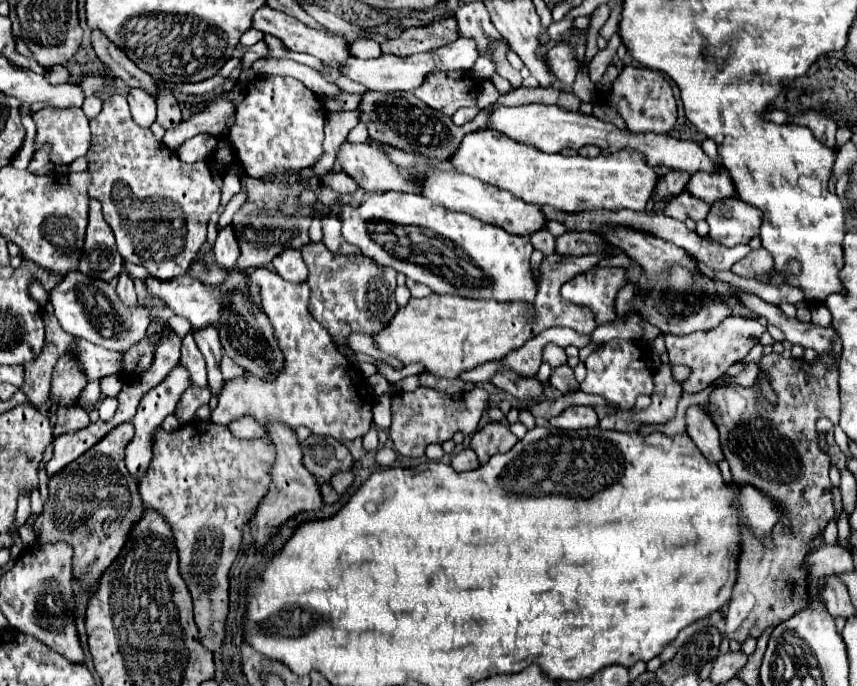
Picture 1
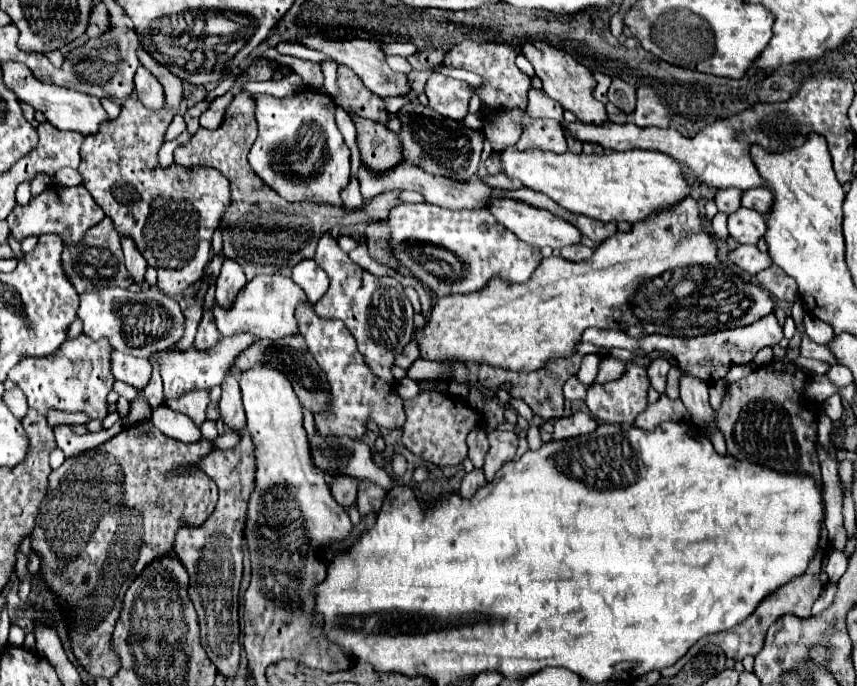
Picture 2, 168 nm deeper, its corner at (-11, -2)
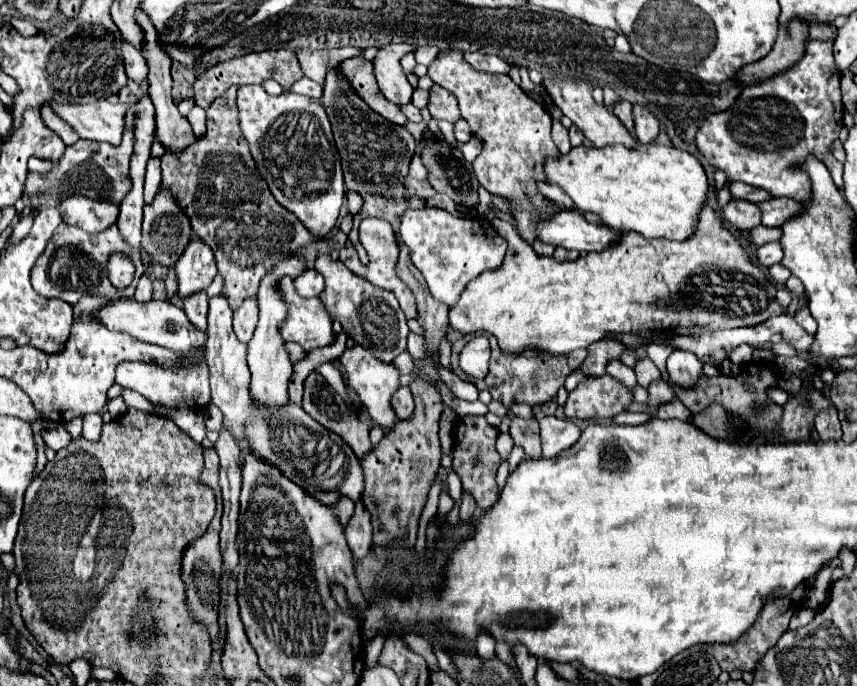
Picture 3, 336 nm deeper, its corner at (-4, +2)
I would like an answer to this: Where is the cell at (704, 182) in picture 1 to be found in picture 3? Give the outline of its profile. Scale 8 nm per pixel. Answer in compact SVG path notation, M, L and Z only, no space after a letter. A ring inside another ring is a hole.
M770 198L764 202L758 202L758 208L764 214L764 220L762 220L764 226L780 226L800 210L800 204L792 198Z

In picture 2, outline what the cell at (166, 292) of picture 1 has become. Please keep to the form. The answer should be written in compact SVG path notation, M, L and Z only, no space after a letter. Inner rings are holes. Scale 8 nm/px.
M261 274L253 278L245 288L239 292L235 304L225 310L221 306L213 306L217 328L223 336L233 336L239 332L251 332L257 338L269 338L279 340L283 336L295 336L299 334L295 310L299 304L309 304L307 296L295 286L295 282L289 276L281 274Z

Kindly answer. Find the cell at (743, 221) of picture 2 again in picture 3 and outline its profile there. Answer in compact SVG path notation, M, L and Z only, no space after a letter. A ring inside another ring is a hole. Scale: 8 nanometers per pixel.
M736 200L724 206L724 218L738 230L752 230L760 224L760 210L752 202Z

